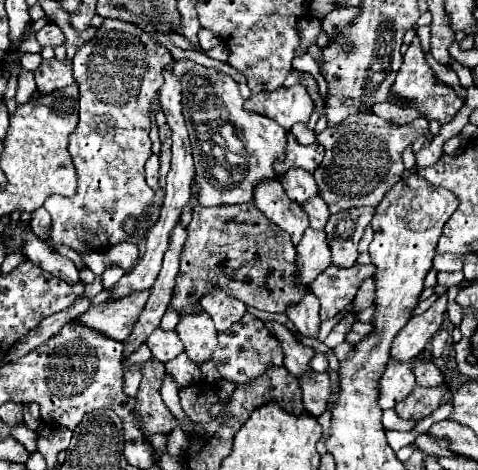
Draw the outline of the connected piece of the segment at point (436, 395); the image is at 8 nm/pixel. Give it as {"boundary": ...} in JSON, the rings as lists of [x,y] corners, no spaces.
{"boundary":[[[452,344],[450,348],[450,356],[448,360],[444,362],[446,364],[446,376],[444,376],[444,382],[440,386],[432,386],[432,388],[426,388],[426,386],[416,386],[412,390],[412,394],[408,398],[404,398],[404,402],[398,402],[394,406],[396,414],[400,418],[412,418],[412,420],[422,420],[424,416],[430,416],[436,408],[440,408],[440,402],[444,396],[452,394],[454,392],[454,384],[456,384],[456,378],[458,378],[458,362],[456,362],[456,350],[454,350],[456,344]]]}

